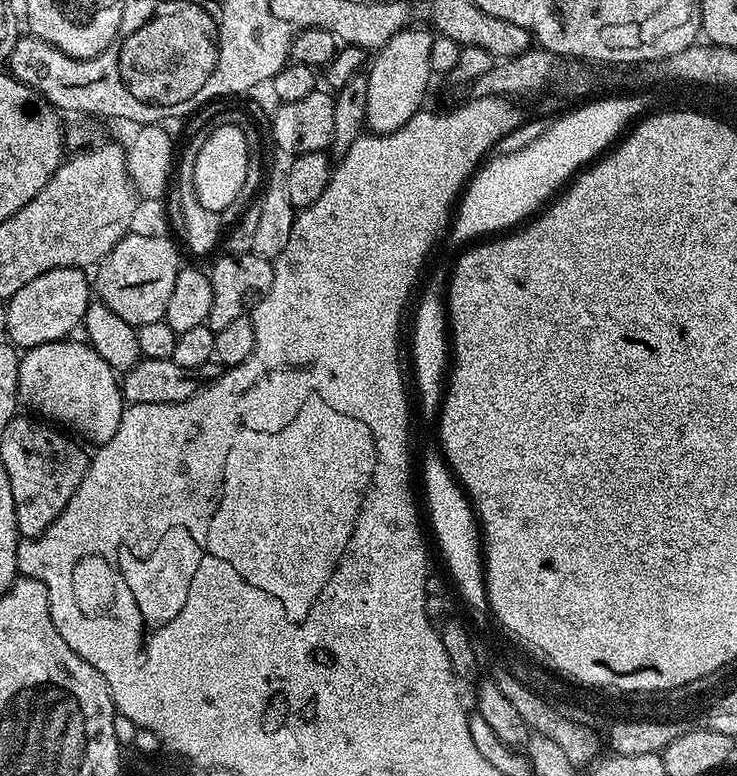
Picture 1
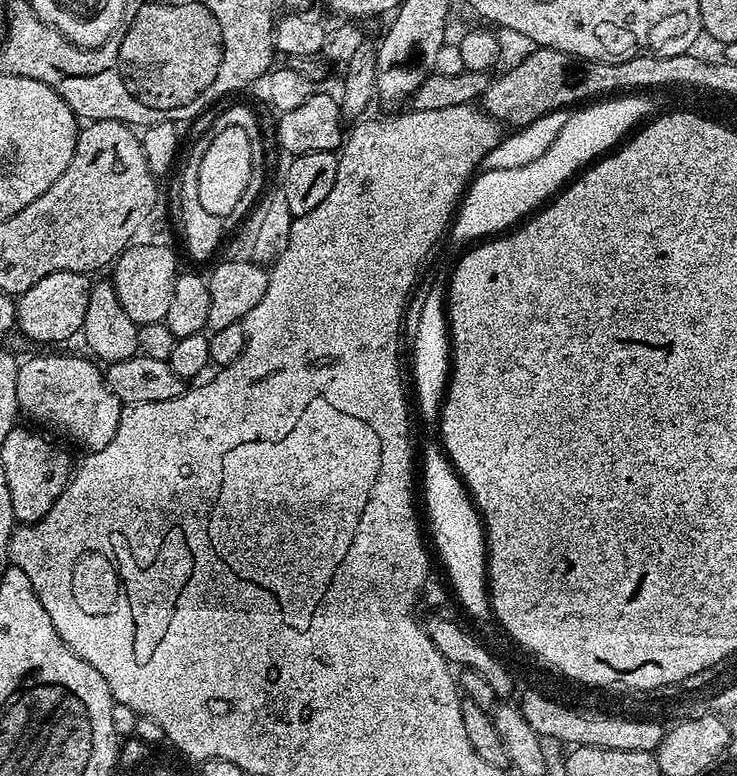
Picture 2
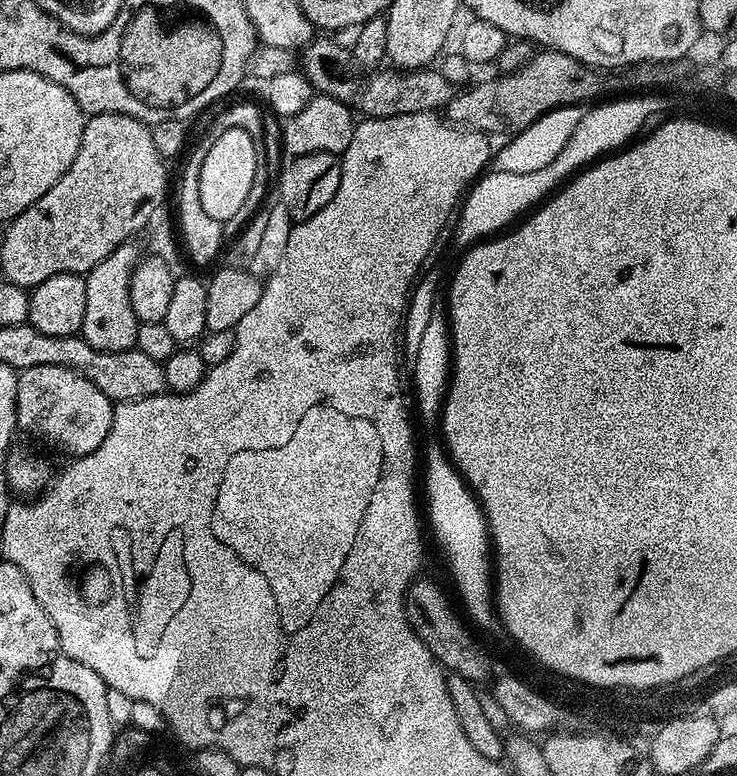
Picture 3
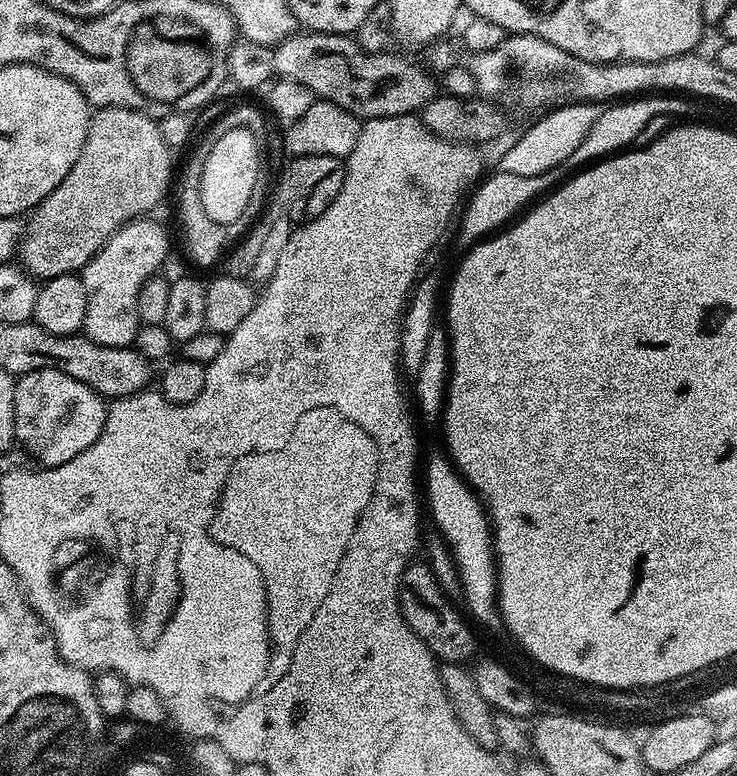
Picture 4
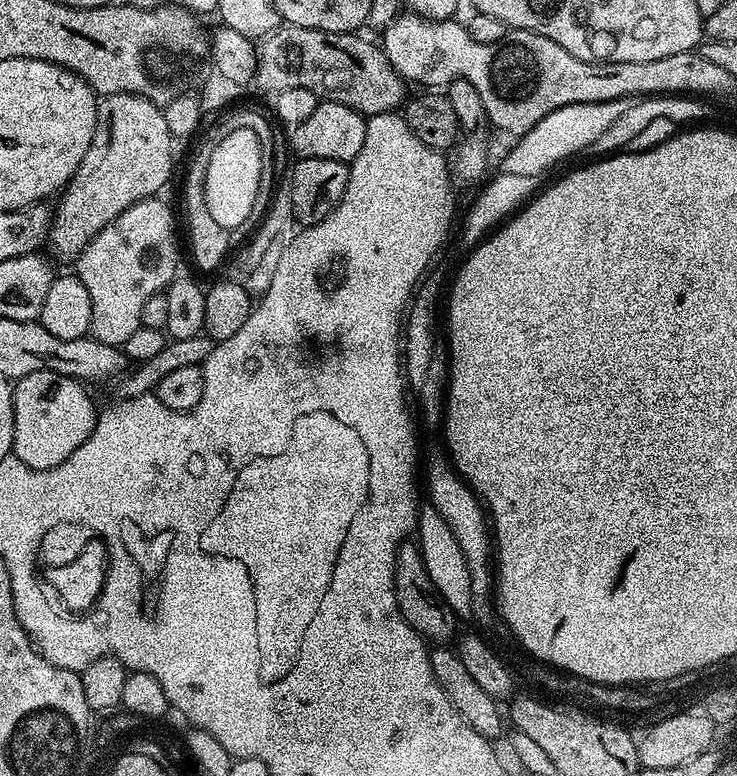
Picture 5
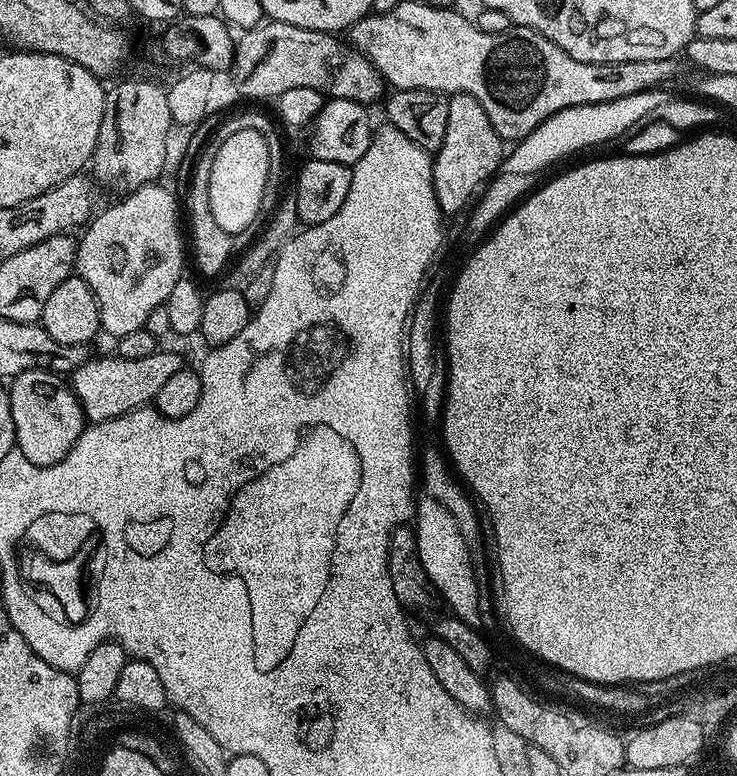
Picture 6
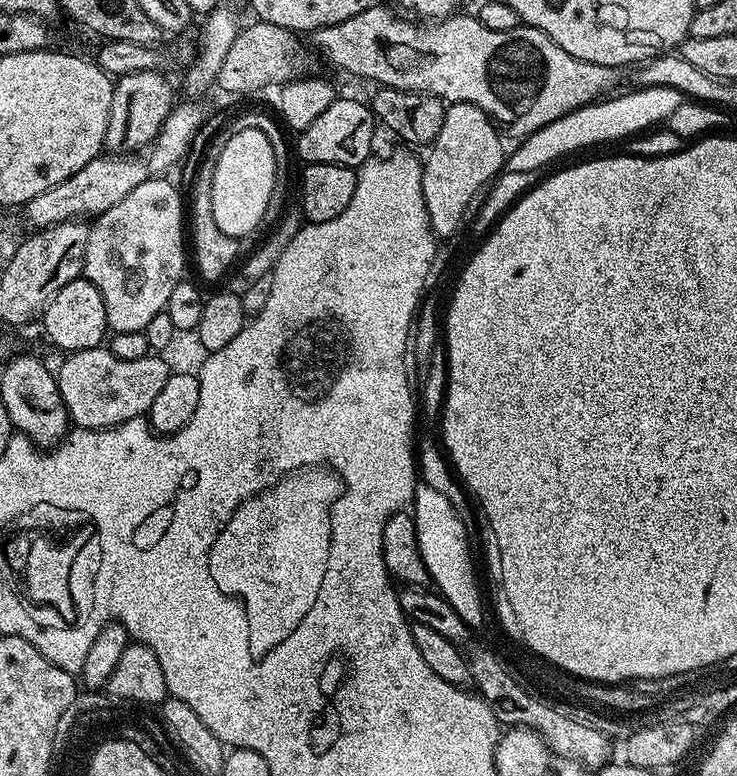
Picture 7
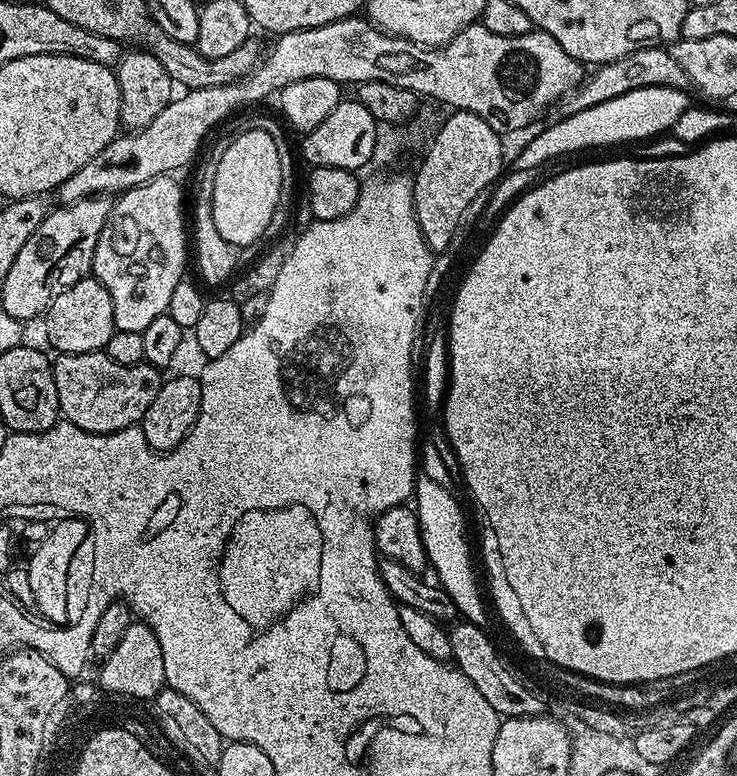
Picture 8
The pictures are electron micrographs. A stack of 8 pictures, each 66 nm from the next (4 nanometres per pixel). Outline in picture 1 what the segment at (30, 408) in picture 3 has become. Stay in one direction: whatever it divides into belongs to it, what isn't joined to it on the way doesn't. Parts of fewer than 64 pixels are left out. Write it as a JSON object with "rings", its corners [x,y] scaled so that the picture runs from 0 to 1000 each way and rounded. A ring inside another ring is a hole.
{"rings":[[[103,436],[62,441],[37,450],[27,460],[24,503],[26,514],[31,519],[34,515],[46,530],[56,531],[61,543],[88,546],[81,548],[88,553],[99,552],[92,554],[104,563],[115,562],[125,575],[155,564],[155,554],[160,554],[171,524],[159,476],[148,472],[144,461],[128,452],[123,443],[107,443]]]}

